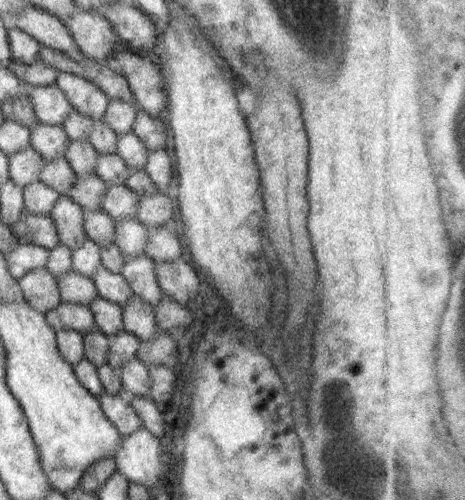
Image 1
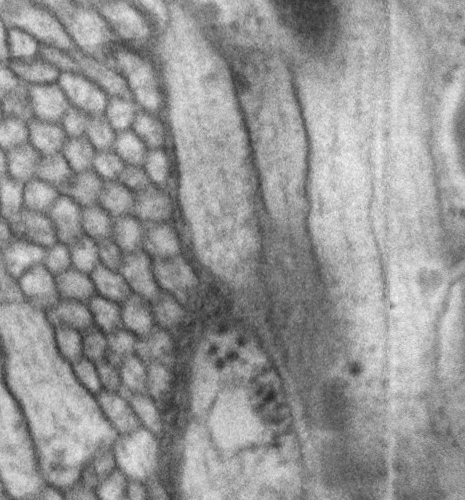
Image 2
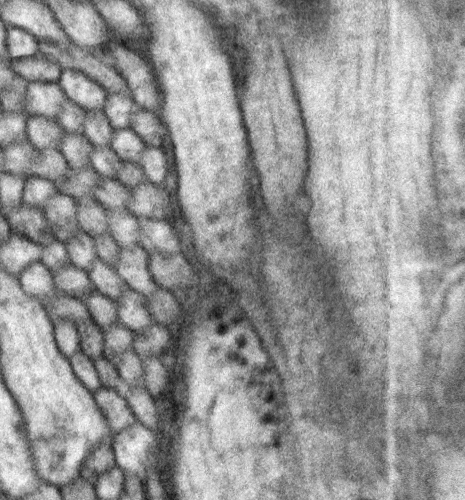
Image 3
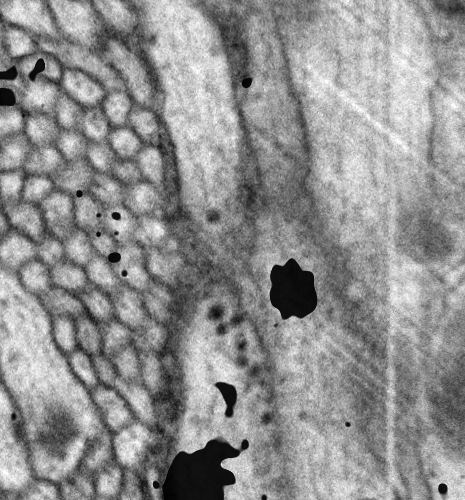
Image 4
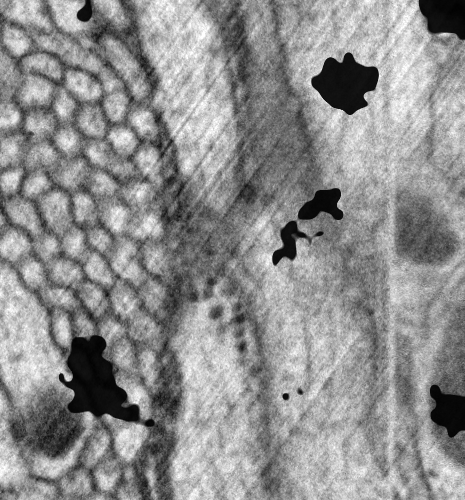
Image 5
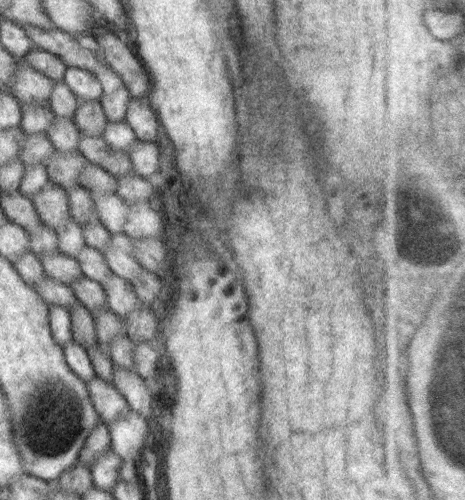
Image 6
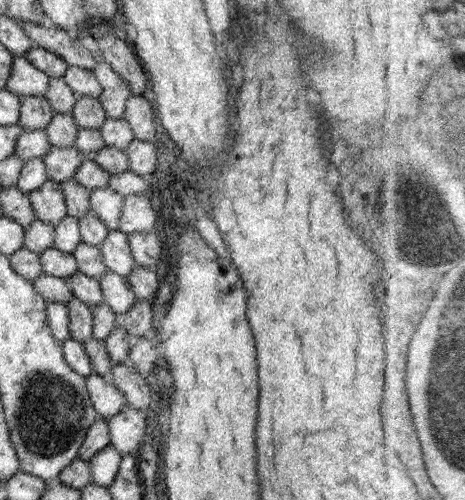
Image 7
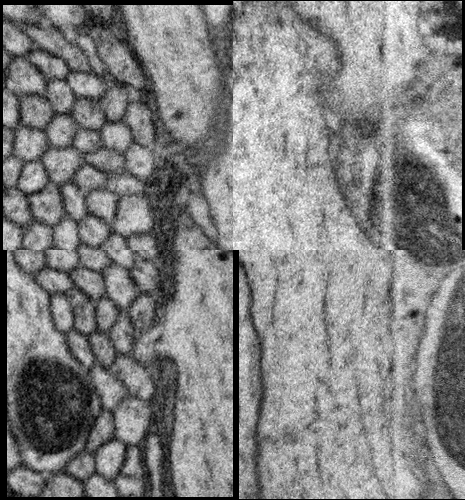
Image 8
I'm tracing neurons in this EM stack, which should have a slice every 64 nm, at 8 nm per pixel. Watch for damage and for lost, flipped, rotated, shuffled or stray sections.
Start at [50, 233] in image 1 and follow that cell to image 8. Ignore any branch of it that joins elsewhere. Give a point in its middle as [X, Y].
[13, 202]

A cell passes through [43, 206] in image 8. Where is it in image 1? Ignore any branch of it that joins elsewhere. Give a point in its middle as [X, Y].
[70, 219]

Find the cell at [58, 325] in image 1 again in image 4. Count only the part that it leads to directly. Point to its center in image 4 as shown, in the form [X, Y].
[59, 302]

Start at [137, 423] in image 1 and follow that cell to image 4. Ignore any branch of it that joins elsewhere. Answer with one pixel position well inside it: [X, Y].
[117, 414]

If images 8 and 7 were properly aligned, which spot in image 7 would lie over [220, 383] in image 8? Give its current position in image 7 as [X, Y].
[213, 386]

